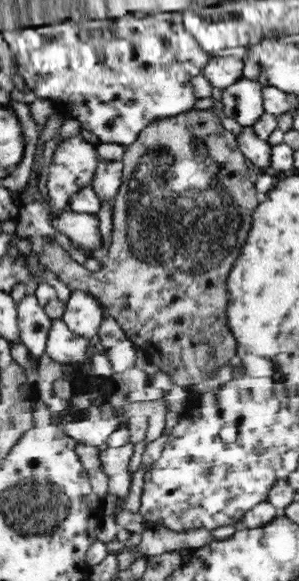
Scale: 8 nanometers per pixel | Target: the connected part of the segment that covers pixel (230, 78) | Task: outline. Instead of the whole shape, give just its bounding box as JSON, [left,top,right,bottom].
[203,57,243,90]

